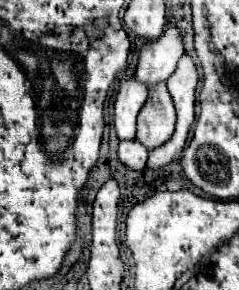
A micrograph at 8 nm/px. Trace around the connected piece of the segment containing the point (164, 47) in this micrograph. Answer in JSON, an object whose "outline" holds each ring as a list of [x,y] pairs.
{"outline":[[[167,27],[163,31],[163,37],[157,41],[149,41],[139,55],[139,65],[135,71],[137,81],[141,81],[147,87],[155,87],[161,81],[167,81],[173,71],[177,69],[177,61],[181,59],[183,45],[179,29]]]}

